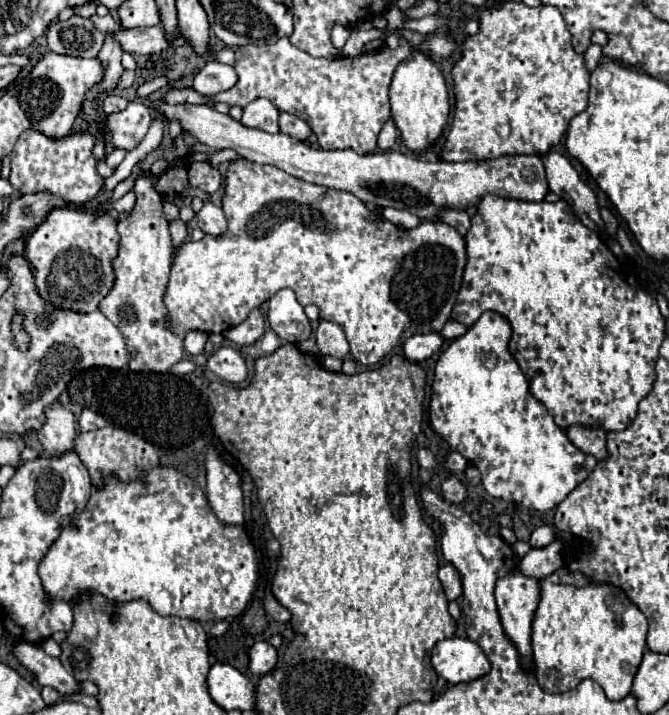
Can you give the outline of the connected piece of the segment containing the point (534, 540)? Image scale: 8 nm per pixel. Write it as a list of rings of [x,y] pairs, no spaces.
[[[540,525],[532,531],[530,537],[530,547],[546,547],[554,539],[554,527],[552,525]]]

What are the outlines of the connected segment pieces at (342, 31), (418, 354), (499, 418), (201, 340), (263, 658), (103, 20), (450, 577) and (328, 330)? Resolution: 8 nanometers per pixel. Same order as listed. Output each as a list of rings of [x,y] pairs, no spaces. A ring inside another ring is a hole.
[[[334,25],[334,29],[332,29],[332,43],[334,43],[334,47],[342,49],[346,39],[348,39],[348,35],[350,35],[350,29],[346,25]]]
[[[426,333],[426,335],[414,335],[410,337],[404,347],[402,353],[408,361],[424,361],[428,359],[432,353],[436,353],[442,347],[442,335],[440,333]]]
[[[486,311],[462,337],[450,343],[434,369],[432,397],[428,405],[430,423],[434,431],[450,443],[450,449],[462,453],[470,465],[482,473],[484,489],[492,497],[516,501],[534,511],[550,511],[588,477],[588,471],[584,469],[586,455],[570,443],[548,409],[532,397],[522,369],[508,351],[510,335],[512,327],[506,317],[496,311]]]
[[[190,331],[186,333],[184,337],[184,349],[190,353],[190,355],[200,355],[204,351],[204,343],[206,343],[208,335],[202,333],[202,331]]]
[[[258,641],[250,649],[250,671],[254,675],[266,675],[276,665],[278,653],[268,641]]]
[[[92,15],[90,17],[90,21],[94,23],[94,27],[96,29],[120,29],[120,23],[116,23],[114,19],[110,19],[110,17],[100,17],[100,15]]]
[[[446,563],[444,567],[440,567],[438,577],[440,577],[440,581],[444,585],[444,591],[446,591],[446,597],[450,601],[454,601],[458,595],[462,595],[462,581],[460,581],[460,575],[454,569],[454,565]]]
[[[320,321],[316,329],[316,343],[320,355],[332,355],[338,359],[344,359],[348,355],[348,341],[344,335],[344,329],[338,323],[332,321]]]

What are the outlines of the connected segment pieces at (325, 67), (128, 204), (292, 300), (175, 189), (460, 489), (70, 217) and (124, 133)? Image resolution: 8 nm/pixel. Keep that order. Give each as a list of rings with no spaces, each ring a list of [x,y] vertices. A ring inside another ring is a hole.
[[[282,37],[274,45],[244,45],[236,49],[234,69],[238,83],[214,95],[214,103],[228,103],[246,107],[258,97],[270,99],[280,111],[292,113],[304,119],[318,135],[322,149],[352,149],[360,155],[376,149],[376,137],[384,123],[390,119],[388,89],[398,63],[402,63],[412,51],[412,45],[402,41],[396,51],[384,47],[374,53],[362,53],[358,57],[318,59],[300,51]]]
[[[128,191],[122,199],[118,199],[118,201],[114,201],[114,203],[102,203],[102,205],[112,205],[118,213],[132,213],[132,209],[134,209],[134,201],[136,201],[134,191]]]
[[[280,289],[268,301],[268,321],[272,331],[288,343],[304,341],[312,335],[310,319],[304,315],[304,307],[298,303],[292,289]]]
[[[180,165],[168,169],[168,171],[156,181],[156,189],[158,189],[158,193],[162,193],[162,195],[174,195],[174,193],[178,193],[178,195],[186,195],[186,197],[200,197],[202,201],[212,201],[210,193],[188,187],[188,181],[186,181],[186,177],[184,177],[184,169],[182,169]]]
[[[448,477],[444,483],[442,483],[442,493],[444,493],[444,499],[450,501],[450,503],[460,503],[464,501],[466,497],[466,487],[464,483],[458,479],[458,477]]]
[[[74,207],[50,211],[26,241],[26,259],[36,269],[40,295],[56,307],[80,313],[96,311],[114,283],[112,259],[118,255],[118,241],[116,223],[108,215],[94,215]]]
[[[130,101],[124,111],[112,113],[106,119],[106,127],[112,131],[112,145],[134,149],[144,139],[148,127],[152,123],[150,109],[142,103]]]

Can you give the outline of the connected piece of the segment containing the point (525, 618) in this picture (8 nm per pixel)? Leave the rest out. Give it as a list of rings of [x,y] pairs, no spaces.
[[[518,569],[500,577],[496,581],[496,603],[498,603],[498,613],[504,625],[504,631],[512,639],[512,643],[518,647],[524,667],[532,667],[532,645],[530,645],[530,633],[532,633],[532,617],[540,601],[540,585],[534,577],[522,575]]]

